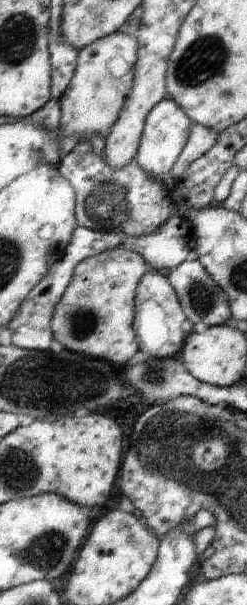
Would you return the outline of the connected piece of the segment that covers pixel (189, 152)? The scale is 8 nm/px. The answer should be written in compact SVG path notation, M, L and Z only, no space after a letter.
M191 122L187 144L185 144L185 148L181 151L177 162L170 170L173 179L181 179L185 170L192 162L207 154L207 151L211 150L212 146L215 146L217 138L219 138L219 133L215 132L215 130Z

